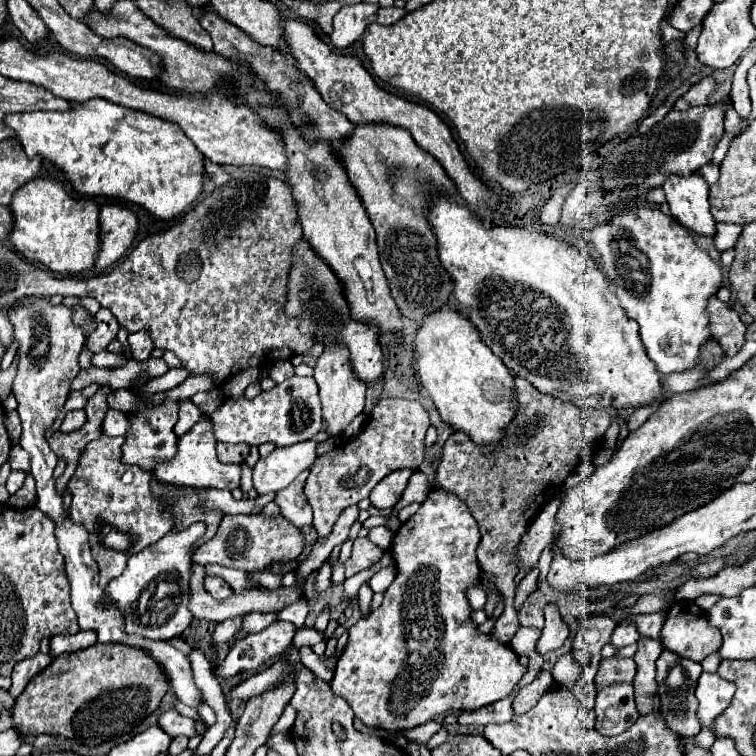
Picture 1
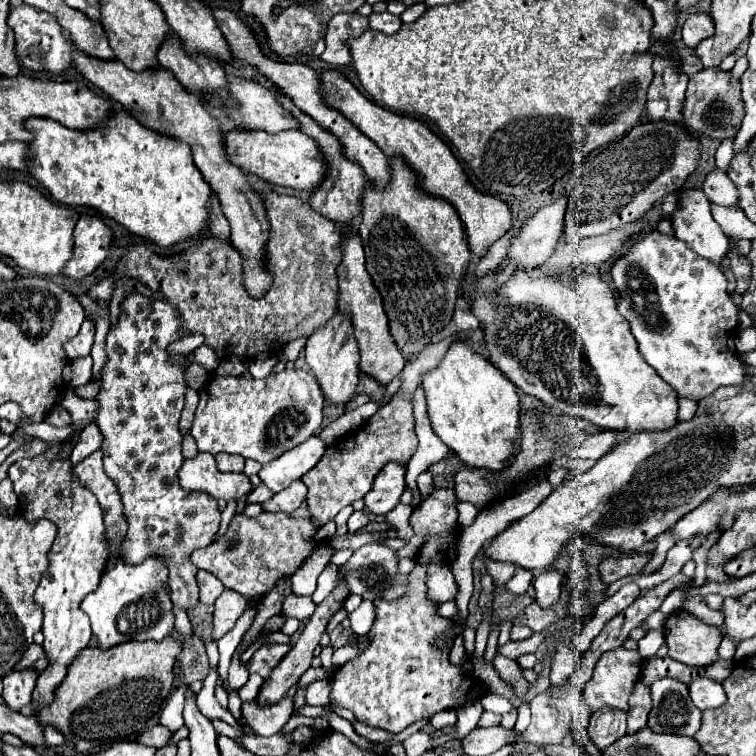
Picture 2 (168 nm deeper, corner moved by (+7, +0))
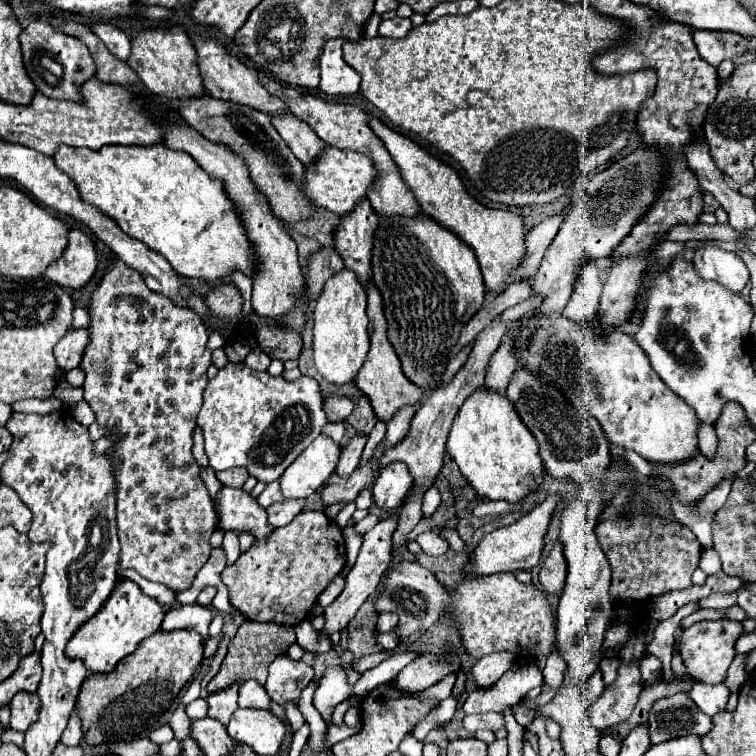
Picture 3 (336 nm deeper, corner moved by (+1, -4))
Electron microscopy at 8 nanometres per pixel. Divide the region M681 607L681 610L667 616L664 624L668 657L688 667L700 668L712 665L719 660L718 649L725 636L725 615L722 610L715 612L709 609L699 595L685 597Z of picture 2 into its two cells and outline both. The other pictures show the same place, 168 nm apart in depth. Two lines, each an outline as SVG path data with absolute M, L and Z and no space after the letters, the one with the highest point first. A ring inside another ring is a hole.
M699 595L685 597L681 607L682 611L687 611L696 617L699 617L701 621L705 621L705 623L709 623L709 625L714 625L718 629L725 631L725 615L722 610L715 612L712 609L709 609L707 603L705 603L704 599L700 598Z
M678 610L664 624L668 657L688 667L700 668L719 660L718 649L725 631Z

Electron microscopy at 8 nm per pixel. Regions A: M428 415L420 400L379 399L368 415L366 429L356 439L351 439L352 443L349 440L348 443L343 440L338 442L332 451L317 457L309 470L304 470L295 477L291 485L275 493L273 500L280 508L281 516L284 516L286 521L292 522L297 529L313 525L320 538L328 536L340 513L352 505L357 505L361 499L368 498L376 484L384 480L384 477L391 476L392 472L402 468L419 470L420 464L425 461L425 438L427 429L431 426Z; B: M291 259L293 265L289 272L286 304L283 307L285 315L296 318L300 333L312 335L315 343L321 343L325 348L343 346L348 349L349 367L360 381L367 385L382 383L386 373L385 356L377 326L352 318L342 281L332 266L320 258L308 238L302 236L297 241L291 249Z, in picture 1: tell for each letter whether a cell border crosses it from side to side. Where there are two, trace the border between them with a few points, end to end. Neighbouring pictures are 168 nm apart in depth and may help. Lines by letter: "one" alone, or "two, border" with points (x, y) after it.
A: two, border (309, 470), (302, 491), (305, 501), (312, 511), (313, 524)
B: one

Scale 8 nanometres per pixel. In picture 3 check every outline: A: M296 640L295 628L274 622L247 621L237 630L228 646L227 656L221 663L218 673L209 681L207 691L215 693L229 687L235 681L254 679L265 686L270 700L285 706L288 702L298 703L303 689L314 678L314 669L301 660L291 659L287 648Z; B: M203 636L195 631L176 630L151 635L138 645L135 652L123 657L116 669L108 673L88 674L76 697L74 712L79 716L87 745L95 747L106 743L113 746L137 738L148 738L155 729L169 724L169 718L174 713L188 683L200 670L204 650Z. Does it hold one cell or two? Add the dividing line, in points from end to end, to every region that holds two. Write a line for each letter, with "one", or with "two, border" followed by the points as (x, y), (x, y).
A: two, border (286, 654), (280, 654), (267, 667), (264, 685)
B: one

